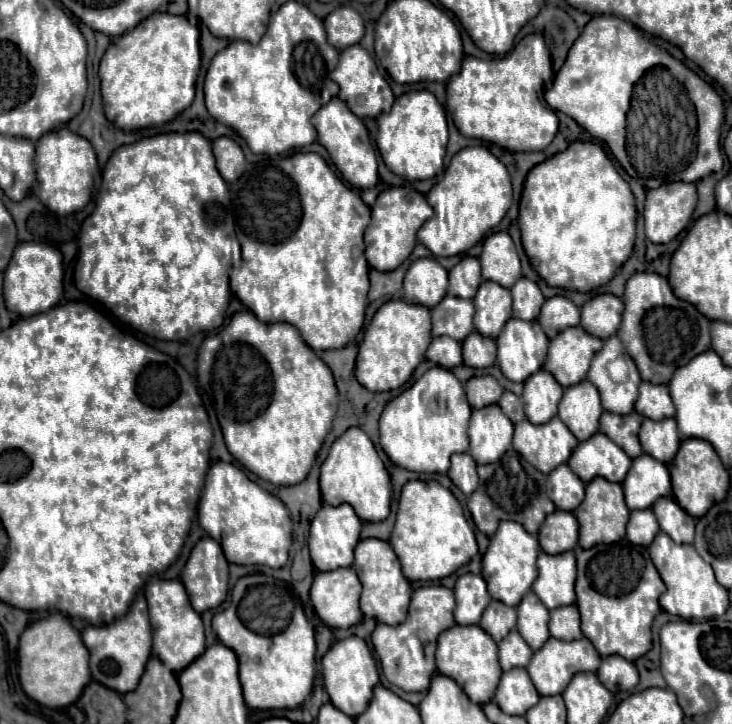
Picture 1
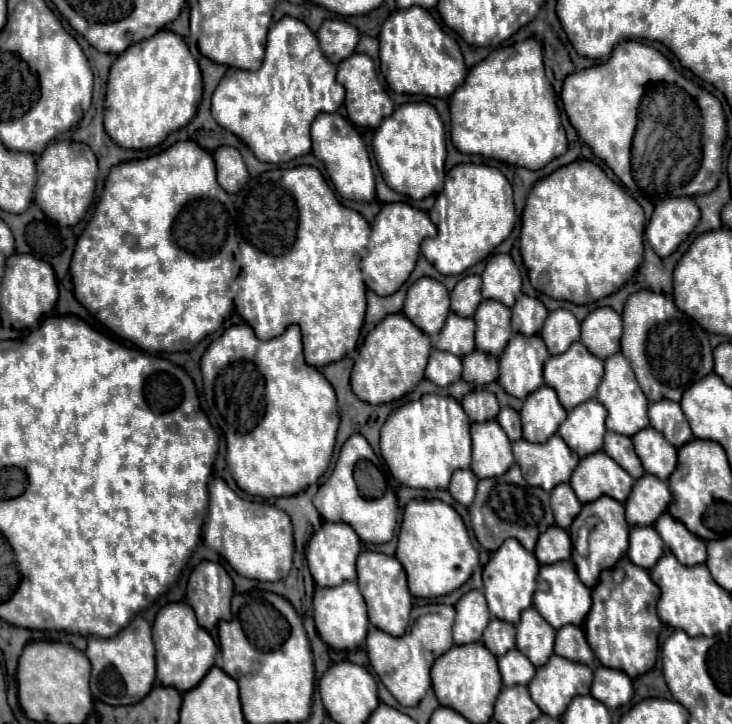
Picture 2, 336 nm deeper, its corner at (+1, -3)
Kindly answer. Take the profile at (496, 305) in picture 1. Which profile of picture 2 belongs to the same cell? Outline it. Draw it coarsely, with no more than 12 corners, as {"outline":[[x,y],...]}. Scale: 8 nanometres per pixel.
{"outline":[[483,300],[475,344],[499,356],[511,338],[511,310]]}

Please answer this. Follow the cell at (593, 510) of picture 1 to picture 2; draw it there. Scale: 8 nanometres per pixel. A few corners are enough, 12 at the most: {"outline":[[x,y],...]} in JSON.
{"outline":[[603,496],[585,504],[573,528],[599,516],[589,534],[589,556],[575,556],[581,582],[627,554],[629,526],[621,502]]}

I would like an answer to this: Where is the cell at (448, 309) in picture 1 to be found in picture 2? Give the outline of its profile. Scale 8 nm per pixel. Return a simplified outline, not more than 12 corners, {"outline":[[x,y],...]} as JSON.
{"outline":[[449,314],[437,348],[461,358],[475,350],[475,320]]}

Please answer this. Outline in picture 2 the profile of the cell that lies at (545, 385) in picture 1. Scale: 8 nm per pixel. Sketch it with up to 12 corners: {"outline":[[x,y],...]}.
{"outline":[[541,386],[521,408],[523,438],[547,442],[567,416],[555,390]]}

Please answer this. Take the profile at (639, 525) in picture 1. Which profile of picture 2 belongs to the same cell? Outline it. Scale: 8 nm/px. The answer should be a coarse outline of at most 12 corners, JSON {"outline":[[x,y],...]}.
{"outline":[[653,526],[629,532],[629,560],[651,570],[663,554]]}

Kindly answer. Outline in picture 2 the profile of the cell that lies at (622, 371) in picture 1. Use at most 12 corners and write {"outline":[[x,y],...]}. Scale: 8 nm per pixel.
{"outline":[[621,352],[605,360],[595,398],[607,430],[649,426],[649,400]]}

